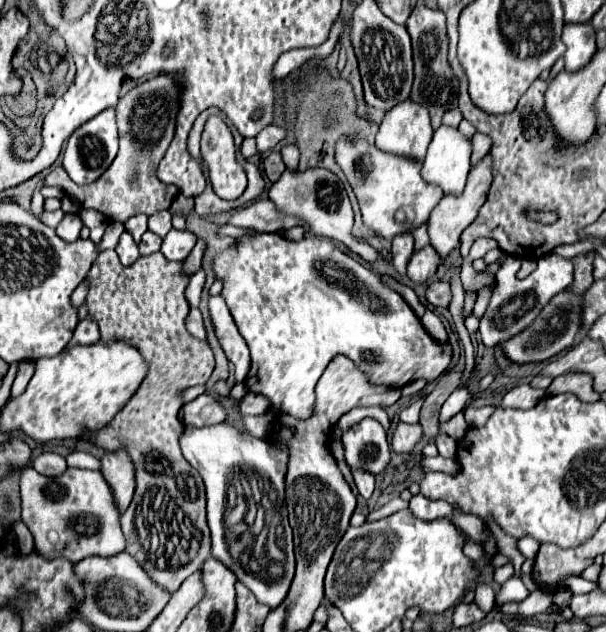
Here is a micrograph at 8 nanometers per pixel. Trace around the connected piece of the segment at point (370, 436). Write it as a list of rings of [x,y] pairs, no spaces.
[[[365,417],[349,431],[339,435],[345,447],[345,459],[349,467],[367,469],[379,475],[389,465],[389,443],[385,429],[379,421]]]

